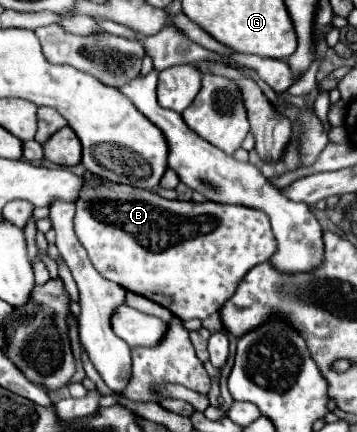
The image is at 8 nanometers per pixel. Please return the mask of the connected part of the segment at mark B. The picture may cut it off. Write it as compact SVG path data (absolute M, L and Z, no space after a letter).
M85 180L87 188L83 188L83 196L79 196L77 204L77 214L75 214L75 234L79 238L79 242L83 244L83 248L89 254L89 260L93 262L93 266L97 268L99 274L103 274L107 280L117 282L119 286L123 286L125 290L145 296L157 304L161 304L163 308L167 308L173 316L181 318L181 320L191 320L191 318L199 318L205 320L207 316L211 316L213 312L217 312L227 298L233 296L237 284L243 280L243 276L257 264L269 260L275 254L275 236L271 232L271 224L269 218L259 212L259 210L251 210L245 206L229 206L229 204L215 204L215 202L181 202L181 200L167 200L163 196L159 196L157 192L149 192L149 190L139 190L135 186L129 184L115 184L109 180Z

